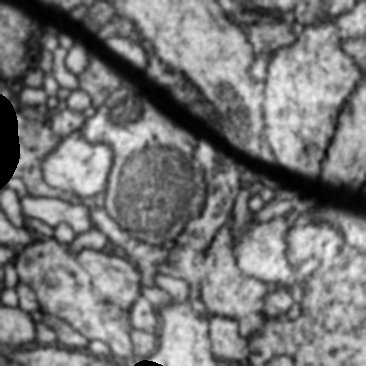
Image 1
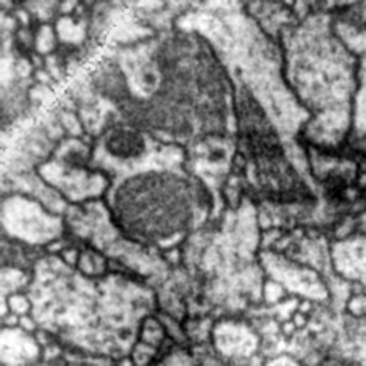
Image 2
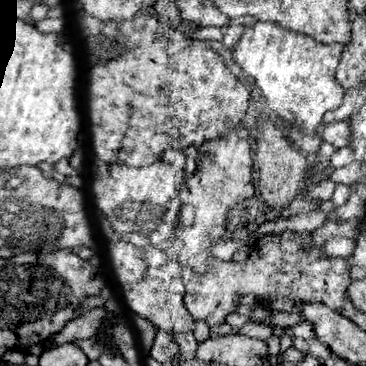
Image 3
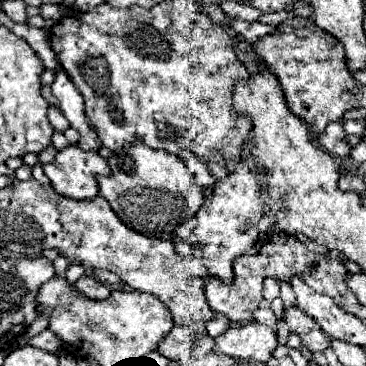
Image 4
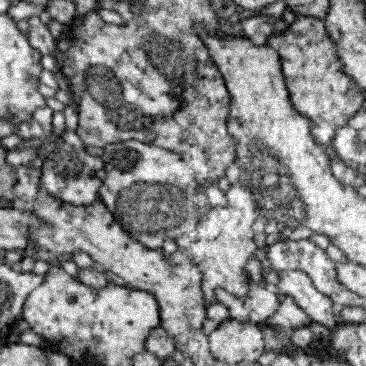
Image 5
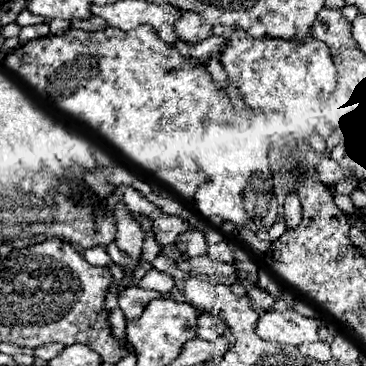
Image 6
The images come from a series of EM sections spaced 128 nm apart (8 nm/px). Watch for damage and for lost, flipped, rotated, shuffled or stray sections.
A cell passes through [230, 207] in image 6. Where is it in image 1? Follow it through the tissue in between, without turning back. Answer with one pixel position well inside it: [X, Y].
[225, 293]

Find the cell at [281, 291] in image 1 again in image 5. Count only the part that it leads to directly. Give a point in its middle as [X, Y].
[289, 317]

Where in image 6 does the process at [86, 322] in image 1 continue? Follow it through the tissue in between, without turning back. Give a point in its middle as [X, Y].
[167, 326]

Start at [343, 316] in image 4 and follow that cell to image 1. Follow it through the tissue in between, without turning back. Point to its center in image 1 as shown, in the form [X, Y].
[262, 249]

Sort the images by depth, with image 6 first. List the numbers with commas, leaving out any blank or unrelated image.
6, 3, 4, 5, 2, 1

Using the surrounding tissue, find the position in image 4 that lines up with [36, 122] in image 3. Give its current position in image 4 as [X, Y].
[12, 128]

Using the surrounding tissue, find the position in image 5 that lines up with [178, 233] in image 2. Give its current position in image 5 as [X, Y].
[173, 239]

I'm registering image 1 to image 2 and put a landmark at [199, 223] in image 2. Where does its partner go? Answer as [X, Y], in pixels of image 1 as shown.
[201, 215]

